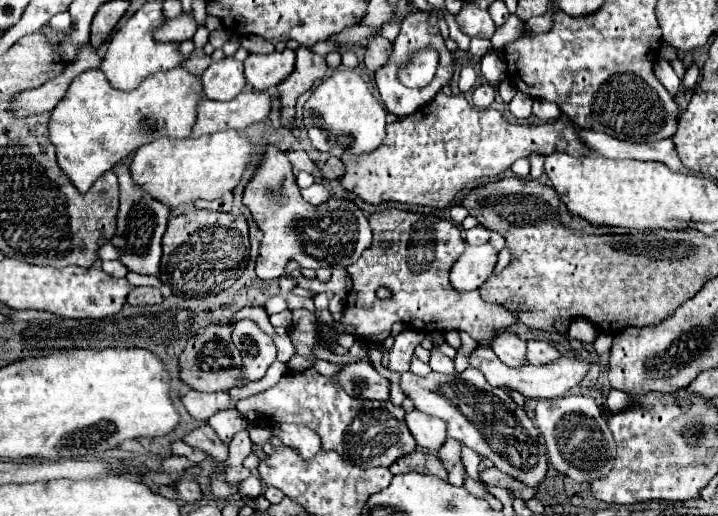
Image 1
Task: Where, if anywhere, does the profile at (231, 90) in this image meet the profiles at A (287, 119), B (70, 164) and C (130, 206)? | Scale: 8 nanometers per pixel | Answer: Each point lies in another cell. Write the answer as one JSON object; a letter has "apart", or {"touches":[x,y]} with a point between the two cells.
{"A":"apart","B":{"touches":[202,87]},"C":"apart"}

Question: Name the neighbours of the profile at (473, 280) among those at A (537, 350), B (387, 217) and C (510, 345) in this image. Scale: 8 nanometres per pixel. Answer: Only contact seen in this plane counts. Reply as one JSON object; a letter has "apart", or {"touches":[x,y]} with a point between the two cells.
{"A":"apart","B":{"touches":[449,275]},"C":"apart"}

